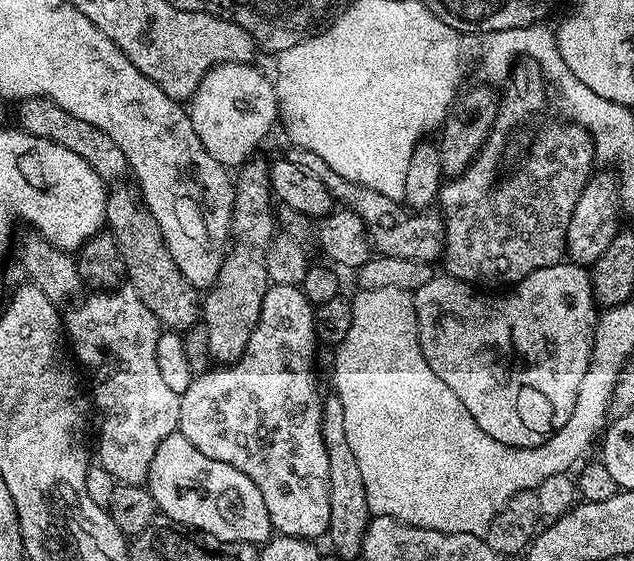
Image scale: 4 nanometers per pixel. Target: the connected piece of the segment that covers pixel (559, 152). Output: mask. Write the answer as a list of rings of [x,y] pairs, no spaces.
[[[525,58],[519,60],[518,63],[514,65],[505,88],[506,93],[502,92],[500,96],[498,113],[494,119],[494,125],[490,128],[490,133],[484,142],[484,146],[480,150],[480,154],[476,154],[474,161],[458,176],[447,179],[445,183],[443,183],[436,201],[437,207],[440,209],[442,222],[446,225],[444,251],[440,257],[441,263],[446,263],[446,268],[444,268],[445,275],[454,276],[457,280],[462,280],[466,284],[475,286],[490,286],[486,284],[513,286],[519,284],[524,278],[528,278],[528,274],[532,274],[532,270],[544,270],[544,266],[563,263],[564,257],[566,256],[568,222],[572,222],[572,210],[576,210],[576,202],[580,198],[584,186],[590,180],[592,169],[595,167],[593,164],[596,164],[594,143],[589,134],[586,133],[586,129],[581,128],[579,124],[567,122],[557,115],[554,117],[553,114],[550,113],[550,100],[552,104],[552,96],[548,91],[548,81],[546,77],[542,75],[542,67],[540,67],[536,61]]]

